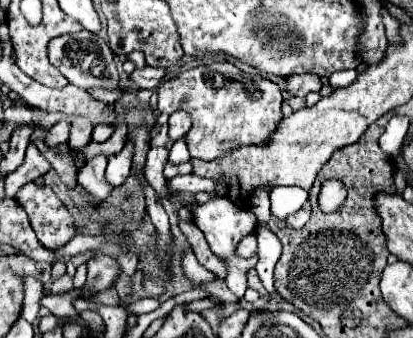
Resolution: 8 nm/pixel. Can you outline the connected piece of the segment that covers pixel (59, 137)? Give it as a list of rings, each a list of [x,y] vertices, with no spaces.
[[[63,117],[59,123],[55,123],[55,125],[51,127],[51,131],[49,131],[49,135],[47,135],[47,143],[49,143],[51,147],[57,147],[57,145],[65,143],[65,141],[69,139],[69,127],[71,127],[69,119]]]

